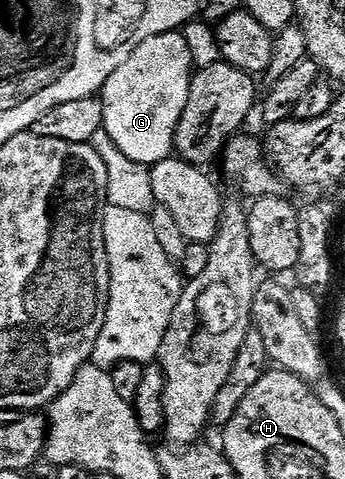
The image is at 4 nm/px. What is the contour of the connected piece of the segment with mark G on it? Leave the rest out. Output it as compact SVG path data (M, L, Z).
M165 32L140 42L140 46L128 54L128 62L108 78L100 93L104 128L128 158L147 166L171 159L174 131L184 114L195 68L183 33Z

